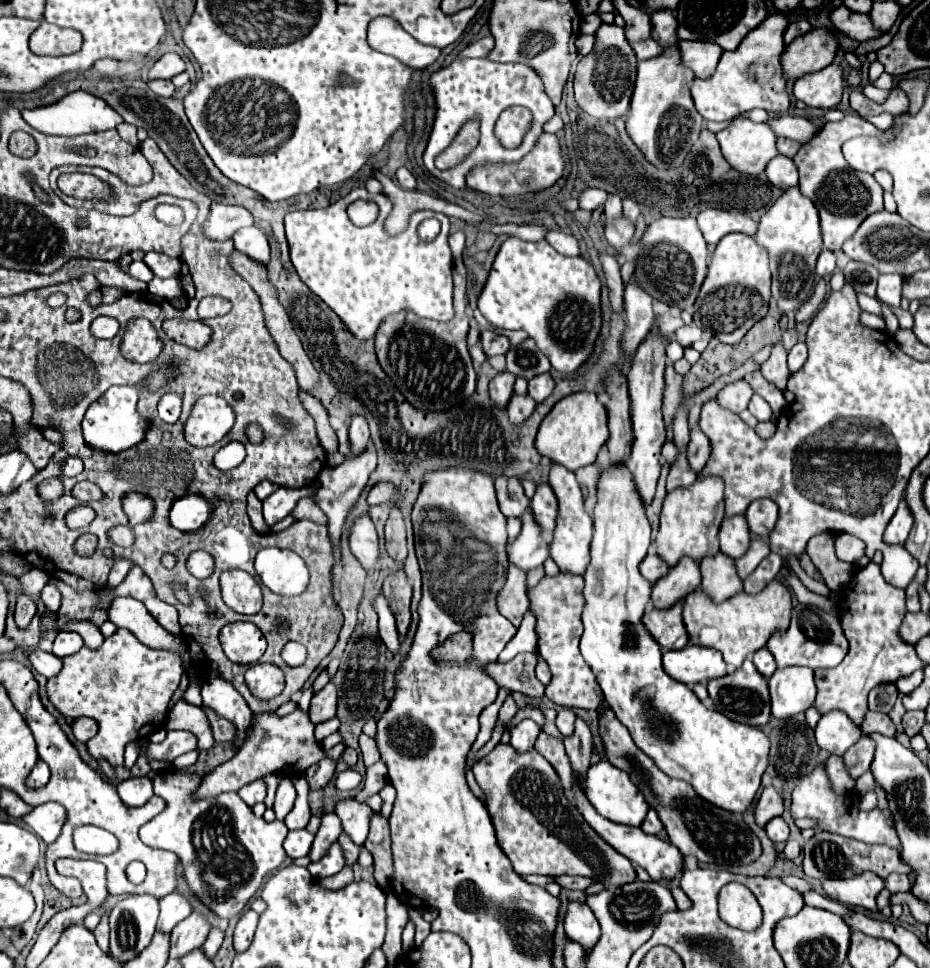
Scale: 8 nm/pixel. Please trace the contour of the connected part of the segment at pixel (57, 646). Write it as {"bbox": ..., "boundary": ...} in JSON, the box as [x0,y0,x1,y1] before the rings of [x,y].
{"bbox":[54,632,84,658],"boundary":[[[58,632],[56,640],[54,640],[54,654],[58,658],[66,658],[76,654],[80,648],[84,646],[84,640],[80,634],[76,632]]]}

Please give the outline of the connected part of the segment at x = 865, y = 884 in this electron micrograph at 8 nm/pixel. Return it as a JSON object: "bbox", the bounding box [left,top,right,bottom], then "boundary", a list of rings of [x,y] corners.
{"bbox":[824,872,884,912],"boundary":[[[862,872],[862,876],[852,876],[848,880],[824,880],[824,892],[832,898],[842,902],[844,906],[860,906],[870,912],[878,912],[876,896],[884,888],[884,880],[874,872]]]}

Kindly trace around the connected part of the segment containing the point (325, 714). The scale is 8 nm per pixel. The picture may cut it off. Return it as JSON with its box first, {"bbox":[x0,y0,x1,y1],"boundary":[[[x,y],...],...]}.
{"bbox":[310,682,336,724],"boundary":[[[328,682],[310,702],[310,718],[314,724],[326,722],[336,716],[336,686]]]}

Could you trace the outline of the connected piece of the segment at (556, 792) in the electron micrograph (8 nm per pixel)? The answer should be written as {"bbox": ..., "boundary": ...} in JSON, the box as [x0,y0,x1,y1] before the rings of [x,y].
{"bbox":[474,744,636,888],"boundary":[[[498,744],[486,758],[482,758],[478,764],[474,764],[474,778],[486,794],[486,806],[492,816],[498,842],[500,842],[504,854],[510,858],[516,874],[520,874],[520,876],[544,874],[544,876],[554,876],[554,878],[562,876],[562,874],[588,876],[594,880],[602,880],[606,884],[606,888],[618,888],[622,884],[636,880],[632,862],[626,856],[622,856],[620,852],[616,852],[612,846],[608,846],[584,822],[578,808],[564,796],[560,776],[556,774],[552,764],[548,764],[548,760],[544,760],[544,756],[540,756],[534,748],[532,748],[532,752],[520,754],[514,748],[510,748],[510,744]]]}

